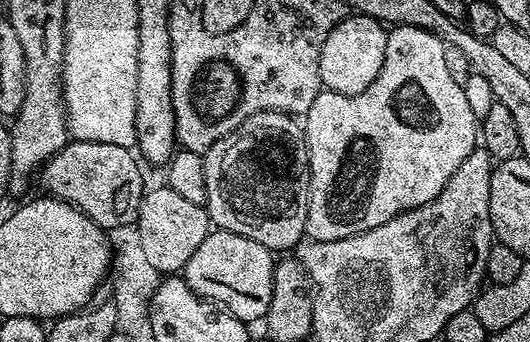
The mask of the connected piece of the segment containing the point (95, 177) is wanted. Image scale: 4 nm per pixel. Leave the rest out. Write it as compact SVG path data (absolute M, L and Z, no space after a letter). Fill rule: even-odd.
M72 139L57 154L53 154L42 169L46 191L56 200L79 208L104 230L133 223L143 201L145 183L140 161L131 148L113 146L109 142L89 142Z

